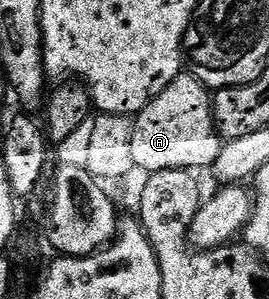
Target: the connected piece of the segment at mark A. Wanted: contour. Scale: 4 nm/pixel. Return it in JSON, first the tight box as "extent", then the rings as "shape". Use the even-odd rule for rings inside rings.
{"extent":[133,75,222,174],"shape":[[[181,75],[155,97],[140,113],[135,114],[133,123],[133,163],[145,174],[186,169],[207,170],[219,157],[222,138],[216,132],[216,121],[212,118],[212,98],[207,85],[194,76]]]}

